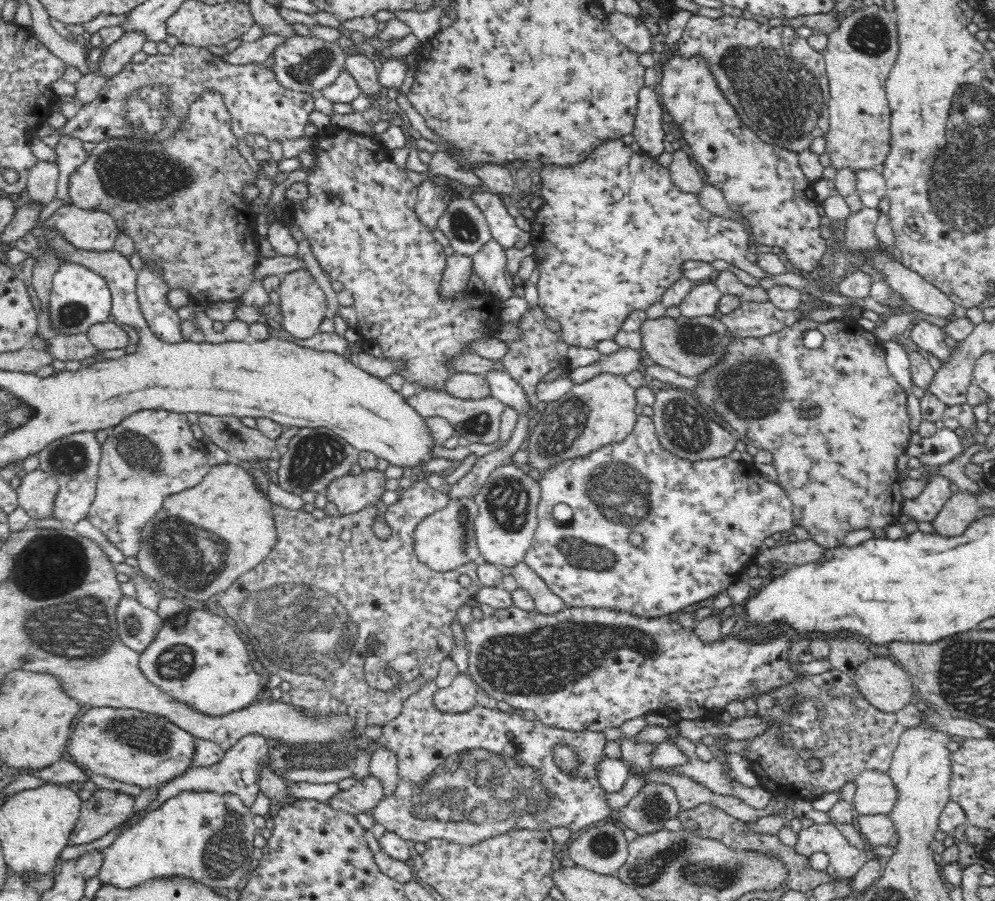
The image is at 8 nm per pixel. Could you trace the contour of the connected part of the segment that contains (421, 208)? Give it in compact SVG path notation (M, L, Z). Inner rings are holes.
M426 178L418 187L416 214L428 228L436 228L438 218L448 206L444 198L450 193L449 187L436 185L430 178Z

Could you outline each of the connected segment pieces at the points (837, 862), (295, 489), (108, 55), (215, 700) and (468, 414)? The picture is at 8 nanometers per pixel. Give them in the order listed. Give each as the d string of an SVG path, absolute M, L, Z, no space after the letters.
M814 823L802 829L792 847L805 857L814 852L827 854L829 864L825 871L833 879L852 879L868 861L864 849L856 848L833 823Z
M326 427L301 428L282 450L280 469L277 472L280 487L282 491L299 497L303 492L324 492L332 480L350 472L352 465L358 462L359 452L346 439Z
M124 31L117 42L104 47L103 56L95 68L96 72L100 72L106 79L114 77L124 69L132 56L143 50L146 42L150 42L148 36L141 31Z
M206 605L183 610L178 615L164 620L156 638L143 653L139 654L139 667L152 684L176 700L211 717L221 717L245 709L258 700L258 692L261 689L260 677L252 667L254 661L248 653L246 644L242 642L235 628L226 624L224 619L224 614L217 610L212 612L212 608Z
M426 389L425 391L418 390L415 395L405 399L406 403L412 406L423 419L432 416L441 416L454 426L458 436L465 436L472 443L492 444L499 438L501 418L506 406L494 397L480 400L464 400L456 398L448 392Z

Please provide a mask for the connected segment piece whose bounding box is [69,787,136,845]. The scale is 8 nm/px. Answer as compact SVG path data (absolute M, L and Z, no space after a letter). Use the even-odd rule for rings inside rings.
M97 787L87 800L81 802L80 818L70 835L69 844L86 844L102 838L133 814L135 802L136 796L127 792Z

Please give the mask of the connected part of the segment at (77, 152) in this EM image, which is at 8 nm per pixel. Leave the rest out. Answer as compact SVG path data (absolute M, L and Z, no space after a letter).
M65 138L59 140L55 154L60 169L56 196L70 202L70 175L88 158L88 153L84 151L84 146L80 140Z

